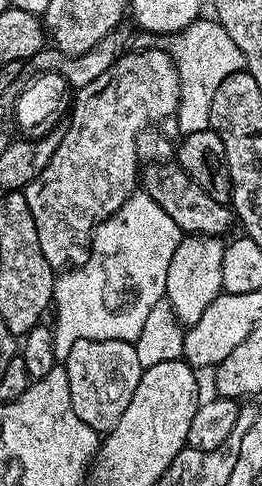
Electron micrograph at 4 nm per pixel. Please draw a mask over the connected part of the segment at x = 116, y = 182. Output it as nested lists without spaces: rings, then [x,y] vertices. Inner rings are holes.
[[[164,48],[161,49],[145,49],[142,53],[126,52],[115,64],[103,73],[93,82],[88,83],[82,89],[76,90],[75,96],[71,102],[71,112],[67,117],[65,125],[65,134],[63,135],[63,143],[59,143],[59,148],[55,151],[55,155],[51,155],[51,163],[47,163],[47,167],[43,167],[40,175],[26,185],[23,192],[27,199],[27,207],[31,207],[31,215],[35,218],[35,231],[39,231],[39,247],[43,247],[43,255],[47,259],[47,263],[51,263],[54,271],[64,271],[72,269],[76,266],[87,263],[89,252],[93,249],[93,233],[101,224],[111,215],[115,215],[115,211],[119,211],[119,207],[123,207],[123,203],[127,203],[127,199],[138,188],[139,185],[139,162],[137,160],[137,152],[135,151],[135,139],[143,130],[156,126],[157,121],[165,121],[176,114],[179,107],[179,71],[175,67],[172,57]]]

